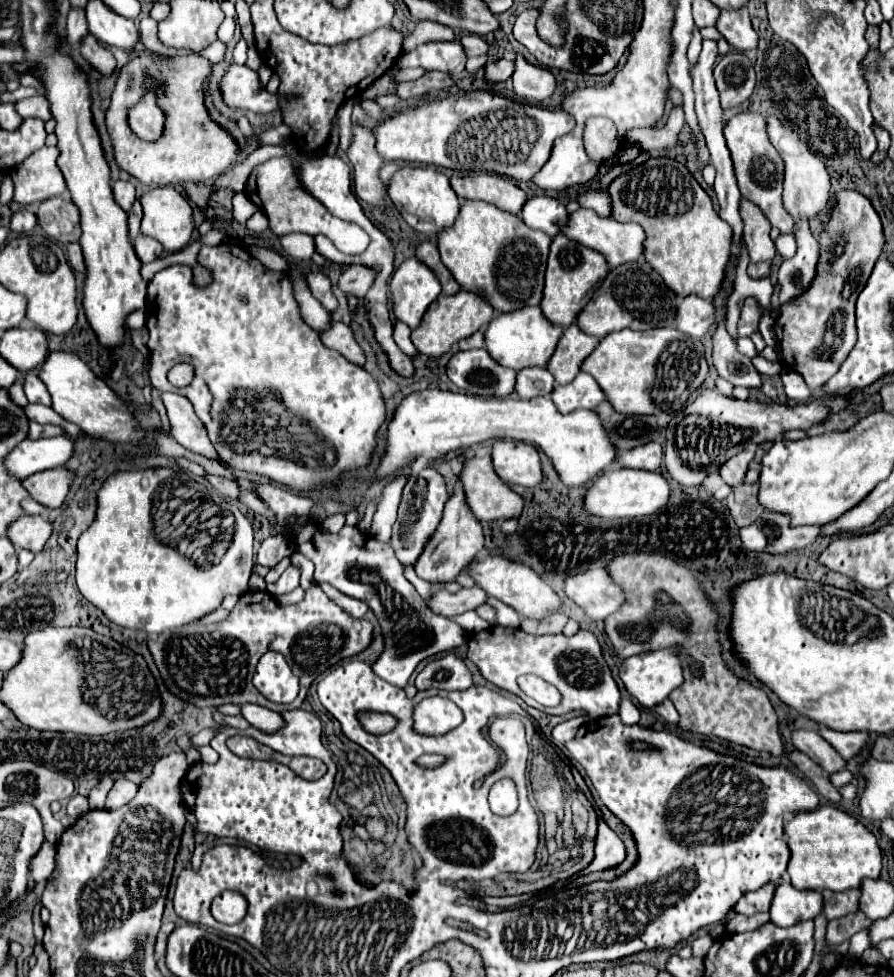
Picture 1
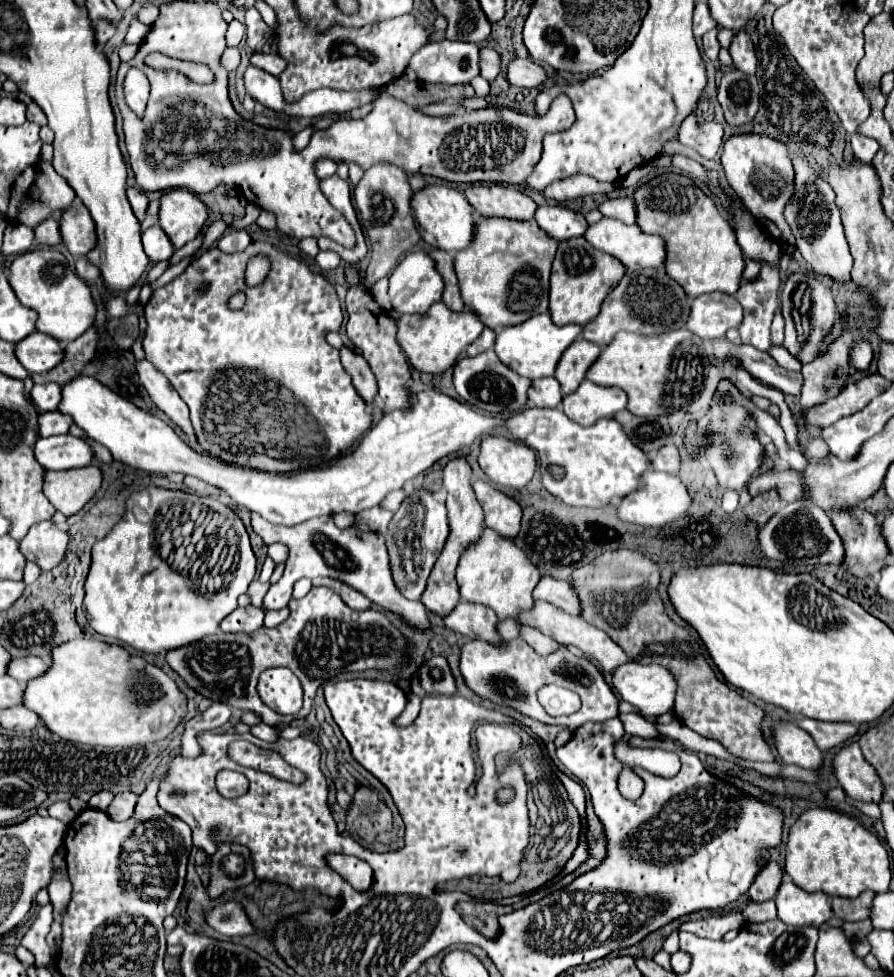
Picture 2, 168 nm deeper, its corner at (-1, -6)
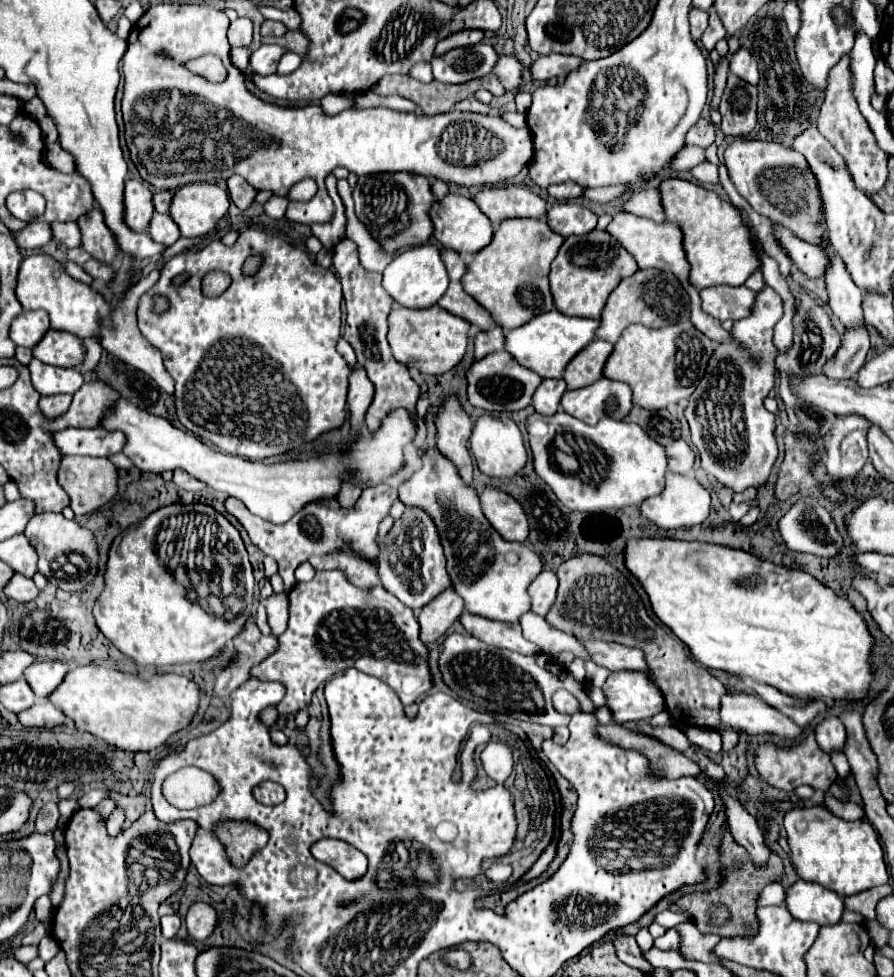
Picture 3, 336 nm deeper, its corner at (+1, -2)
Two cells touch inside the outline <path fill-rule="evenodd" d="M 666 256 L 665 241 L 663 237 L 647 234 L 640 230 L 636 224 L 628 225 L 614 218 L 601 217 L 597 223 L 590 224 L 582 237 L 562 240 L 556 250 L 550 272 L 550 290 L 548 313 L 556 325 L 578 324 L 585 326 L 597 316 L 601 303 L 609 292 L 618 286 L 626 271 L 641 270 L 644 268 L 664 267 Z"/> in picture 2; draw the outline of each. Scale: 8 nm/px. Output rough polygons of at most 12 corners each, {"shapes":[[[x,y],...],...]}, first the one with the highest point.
{"shapes":[[[601,217],[582,237],[626,271],[664,267],[663,237]],[[583,237],[562,240],[548,313],[584,327],[625,265]]]}

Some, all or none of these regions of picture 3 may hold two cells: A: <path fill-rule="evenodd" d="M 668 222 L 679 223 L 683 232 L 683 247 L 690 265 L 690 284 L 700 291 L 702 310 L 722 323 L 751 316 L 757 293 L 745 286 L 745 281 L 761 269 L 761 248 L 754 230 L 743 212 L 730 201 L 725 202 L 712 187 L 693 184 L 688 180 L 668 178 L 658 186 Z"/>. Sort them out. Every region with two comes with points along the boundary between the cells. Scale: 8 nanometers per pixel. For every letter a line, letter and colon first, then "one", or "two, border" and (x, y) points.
A: two, border (743, 285), (720, 284), (704, 287), (699, 290)

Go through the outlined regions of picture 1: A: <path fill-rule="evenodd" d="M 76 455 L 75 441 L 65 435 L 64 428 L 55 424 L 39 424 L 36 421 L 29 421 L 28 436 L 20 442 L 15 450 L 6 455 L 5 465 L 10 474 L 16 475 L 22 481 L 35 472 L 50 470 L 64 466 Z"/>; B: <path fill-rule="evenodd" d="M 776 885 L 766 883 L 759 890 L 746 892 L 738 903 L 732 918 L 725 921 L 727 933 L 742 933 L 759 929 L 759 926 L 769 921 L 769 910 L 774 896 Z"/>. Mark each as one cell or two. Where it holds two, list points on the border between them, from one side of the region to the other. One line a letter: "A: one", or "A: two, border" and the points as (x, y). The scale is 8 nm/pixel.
A: two, border (64, 435), (35, 439), (26, 437)
B: two, border (737, 913), (744, 913), (746, 915), (759, 911), (766, 911), (768, 913)

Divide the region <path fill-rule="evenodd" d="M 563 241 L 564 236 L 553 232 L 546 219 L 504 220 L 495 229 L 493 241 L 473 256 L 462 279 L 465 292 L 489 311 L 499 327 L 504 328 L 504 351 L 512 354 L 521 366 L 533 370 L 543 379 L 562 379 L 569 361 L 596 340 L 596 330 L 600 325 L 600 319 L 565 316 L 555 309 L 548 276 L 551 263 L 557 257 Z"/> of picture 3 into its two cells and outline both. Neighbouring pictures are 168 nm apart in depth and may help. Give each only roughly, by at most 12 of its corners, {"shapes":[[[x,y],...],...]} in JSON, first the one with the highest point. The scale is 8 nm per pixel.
{"shapes":[[[504,220],[463,289],[505,332],[555,307],[564,236]],[[554,307],[506,331],[504,351],[562,379],[596,340],[600,319]]]}

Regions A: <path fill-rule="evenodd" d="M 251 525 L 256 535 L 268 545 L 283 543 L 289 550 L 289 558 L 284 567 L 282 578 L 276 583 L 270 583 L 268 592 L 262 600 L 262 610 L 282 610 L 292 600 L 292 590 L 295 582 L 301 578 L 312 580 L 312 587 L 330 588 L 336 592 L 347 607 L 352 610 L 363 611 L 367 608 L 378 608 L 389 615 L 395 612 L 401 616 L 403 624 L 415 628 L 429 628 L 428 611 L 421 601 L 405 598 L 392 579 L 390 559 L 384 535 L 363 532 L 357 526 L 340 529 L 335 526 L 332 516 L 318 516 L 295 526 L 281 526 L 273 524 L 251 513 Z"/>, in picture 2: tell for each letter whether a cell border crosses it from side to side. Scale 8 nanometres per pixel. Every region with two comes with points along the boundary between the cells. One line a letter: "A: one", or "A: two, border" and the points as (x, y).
A: two, border (312, 581), (317, 576), (339, 579), (361, 592), (373, 605)

